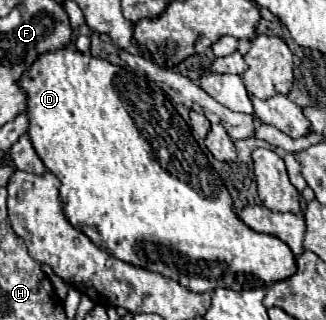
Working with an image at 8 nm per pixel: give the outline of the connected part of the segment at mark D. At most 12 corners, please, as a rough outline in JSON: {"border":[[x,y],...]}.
{"border":[[20,80],[68,222],[192,292],[296,272],[156,84]]}

